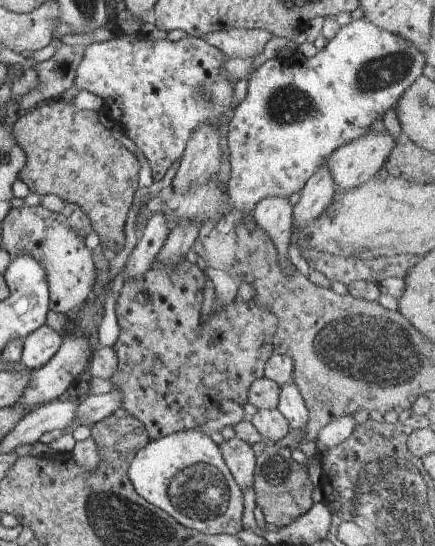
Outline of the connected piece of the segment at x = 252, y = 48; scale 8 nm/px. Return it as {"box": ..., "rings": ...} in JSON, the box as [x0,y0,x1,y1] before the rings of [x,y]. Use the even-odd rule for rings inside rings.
{"box":[202,28,272,58],"rings":[[[236,28],[213,31],[202,38],[232,58],[256,58],[266,48],[272,33],[265,28]]]}

